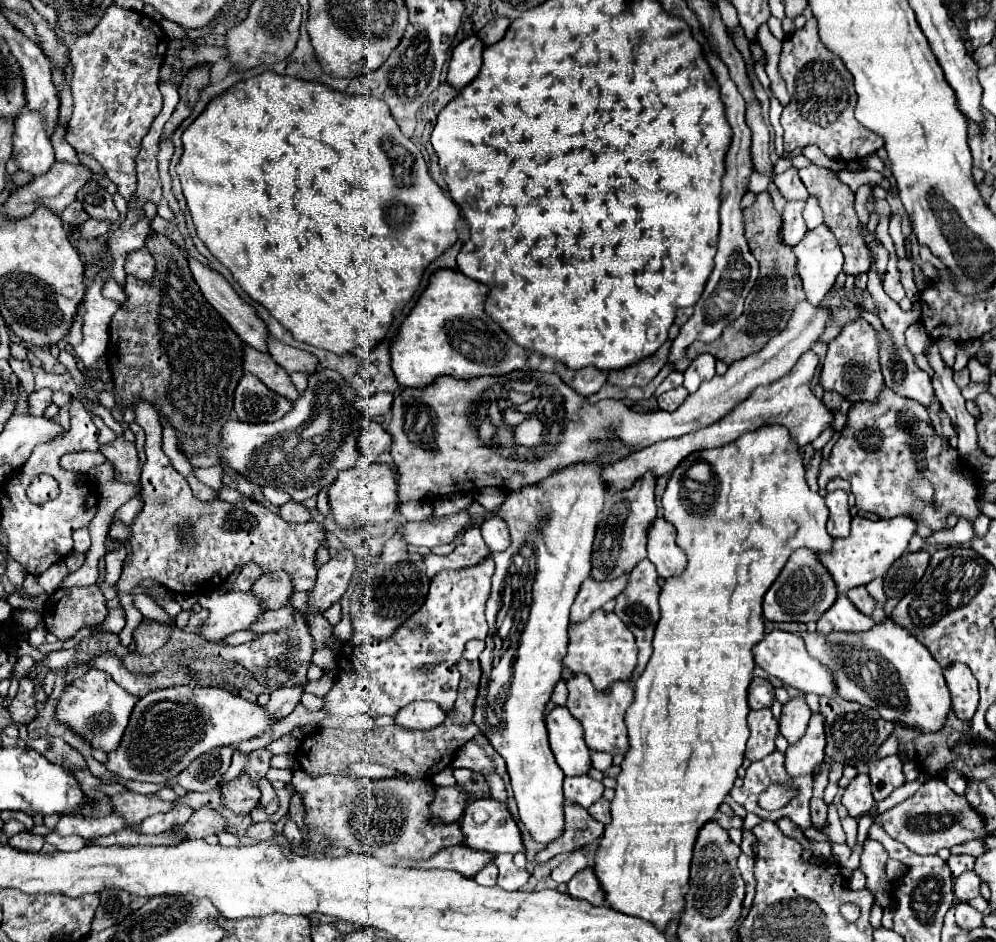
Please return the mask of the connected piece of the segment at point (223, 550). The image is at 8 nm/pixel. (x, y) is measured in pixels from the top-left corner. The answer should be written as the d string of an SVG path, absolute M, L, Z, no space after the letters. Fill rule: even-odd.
M138 401L132 411L138 425L146 431L146 463L142 465L142 499L146 499L146 503L142 513L130 525L132 537L128 543L132 555L124 563L122 575L116 583L120 593L132 593L142 581L152 579L164 583L164 587L174 593L204 595L218 589L236 565L246 565L250 561L258 563L264 573L280 569L288 571L294 579L296 591L310 591L314 587L318 571L314 555L324 541L322 525L316 521L288 523L278 513L272 513L254 501L232 505L216 499L210 505L200 503L162 451L162 425L156 409L148 401ZM188 521L196 525L196 537L200 541L192 551L180 545L182 527Z

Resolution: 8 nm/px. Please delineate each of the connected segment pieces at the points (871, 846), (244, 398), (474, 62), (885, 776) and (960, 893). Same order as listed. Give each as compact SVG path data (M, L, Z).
M866 839L864 841L864 851L860 855L860 869L866 875L866 885L872 889L876 901L886 907L888 905L888 895L890 895L890 881L886 879L886 861L888 853L882 849L884 845Z
M244 373L234 395L234 413L246 423L270 423L284 417L284 413L292 409L288 399L272 393L252 373Z
M470 35L462 43L458 43L452 51L452 61L448 67L448 81L462 89L466 87L480 71L482 65L482 51L486 49L484 41L478 35Z
M888 755L882 759L870 759L870 781L872 781L872 793L876 801L886 799L896 787L904 783L902 773L902 761L898 755Z
M966 871L956 877L954 895L958 901L964 901L964 903L980 895L980 879L976 877L974 871Z

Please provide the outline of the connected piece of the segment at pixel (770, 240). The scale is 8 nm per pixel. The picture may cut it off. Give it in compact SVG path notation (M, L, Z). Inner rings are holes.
M768 191L760 193L756 203L744 209L744 223L746 223L746 235L758 237L758 261L760 261L758 283L746 297L742 317L734 321L732 325L728 325L728 329L724 329L720 341L692 343L692 347L688 347L686 353L692 359L700 353L710 353L716 359L722 359L724 363L730 365L732 361L758 353L776 335L776 325L778 325L778 331L782 331L792 317L794 305L804 301L804 287L798 277L798 261L792 247L784 245L782 241L782 217L774 209L774 203Z

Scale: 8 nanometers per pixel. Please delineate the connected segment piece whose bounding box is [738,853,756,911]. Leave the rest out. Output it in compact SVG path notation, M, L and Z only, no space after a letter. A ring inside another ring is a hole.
M740 855L738 857L738 869L746 881L746 897L744 897L744 911L750 911L750 905L752 905L752 899L754 899L754 877L752 877L752 869L754 869L754 857L748 857L748 855Z

